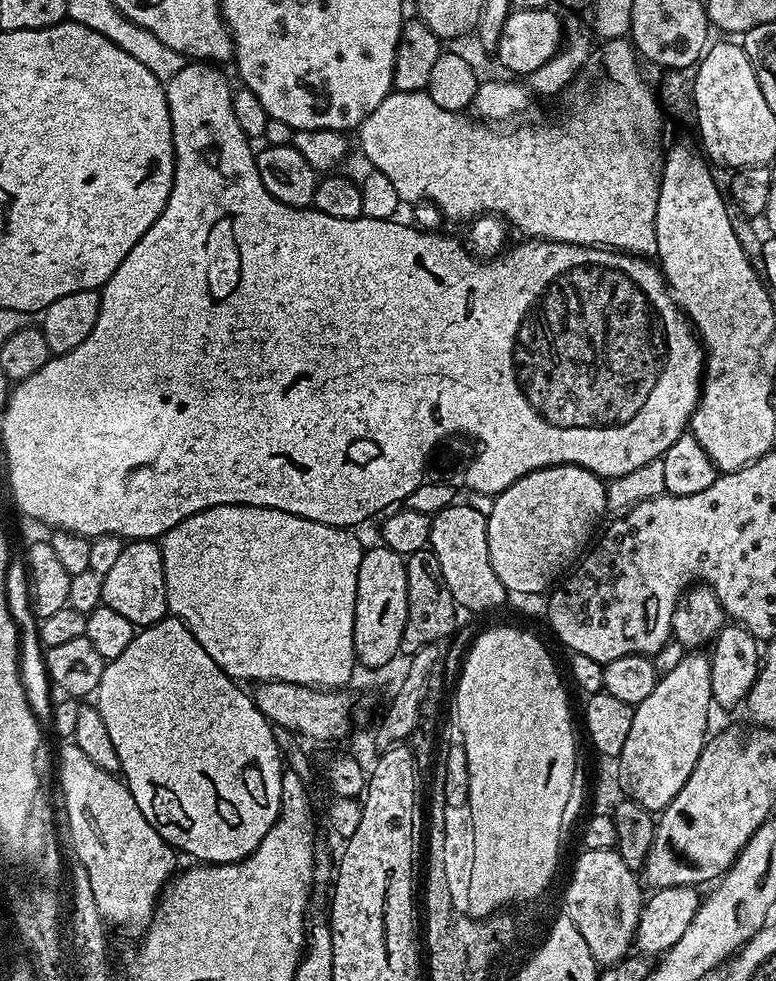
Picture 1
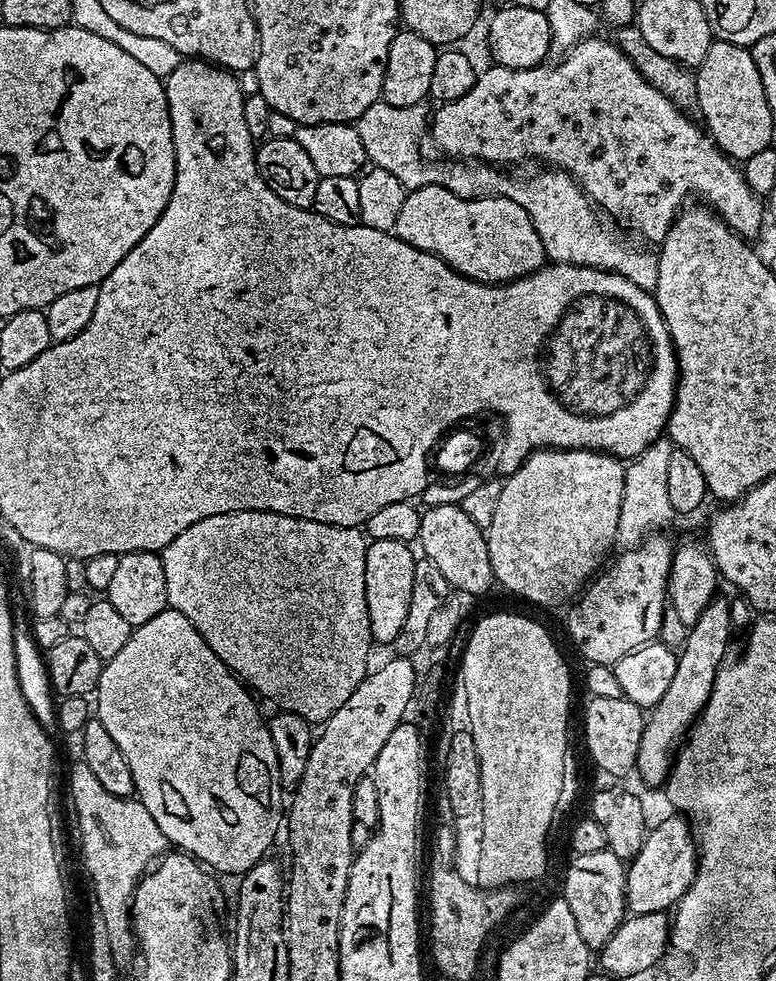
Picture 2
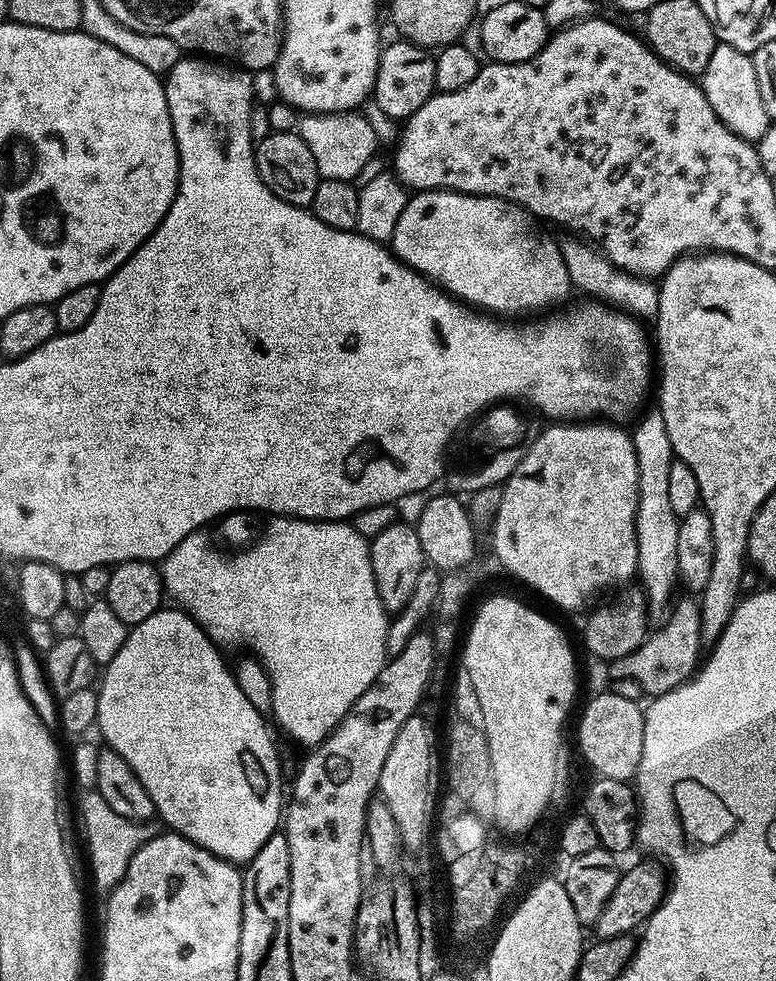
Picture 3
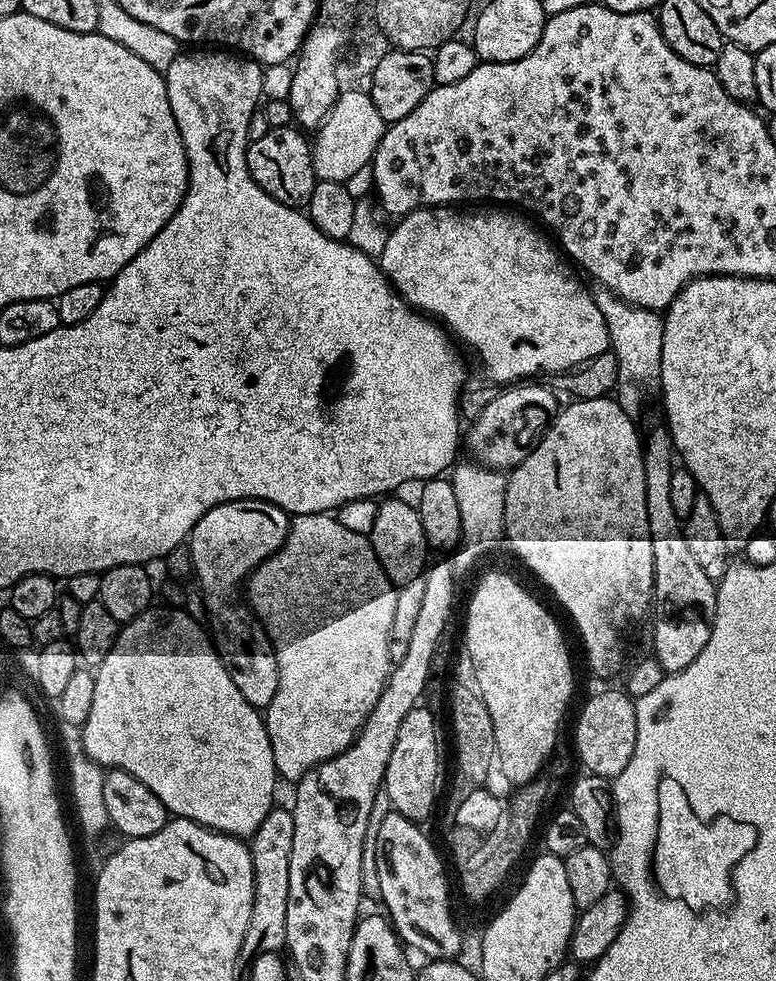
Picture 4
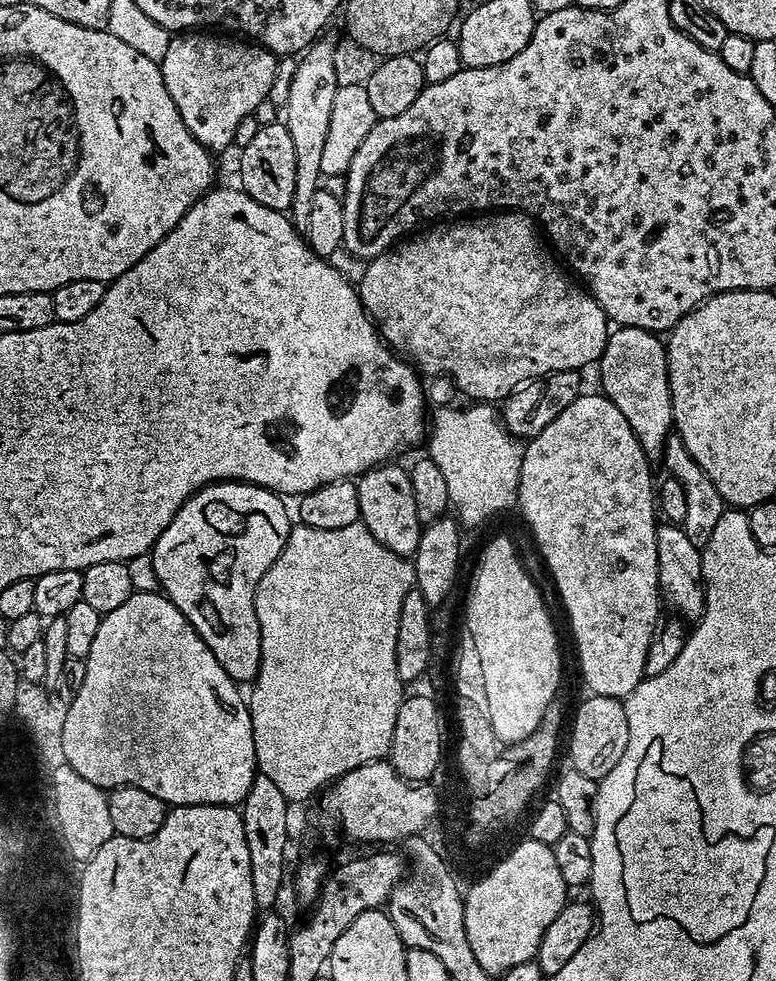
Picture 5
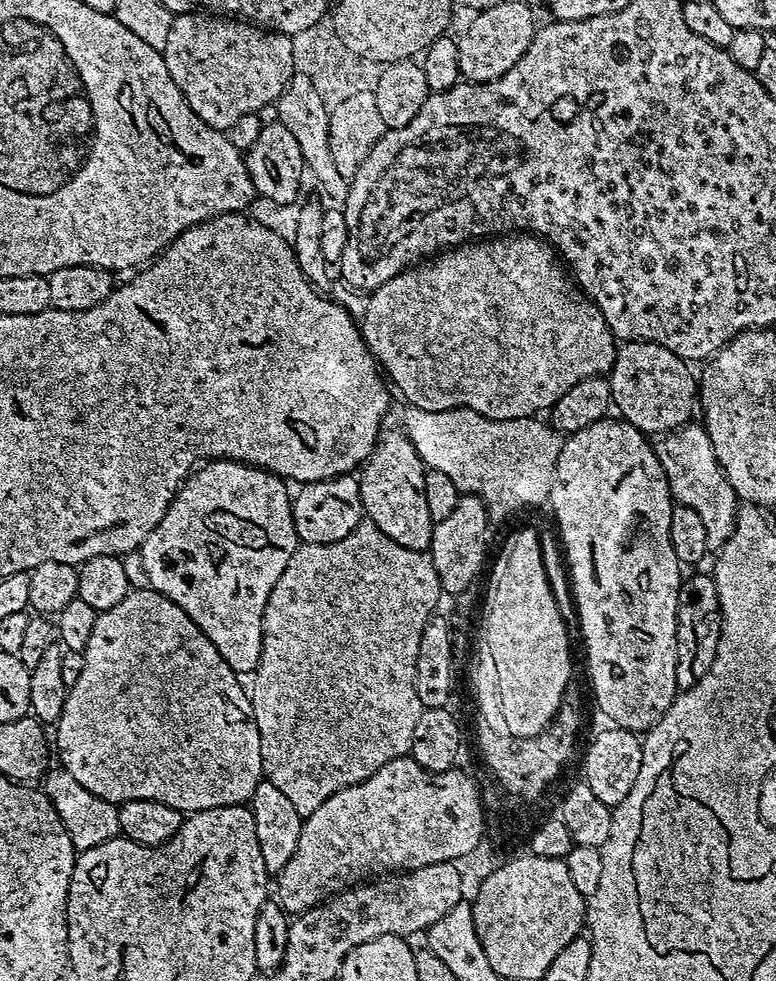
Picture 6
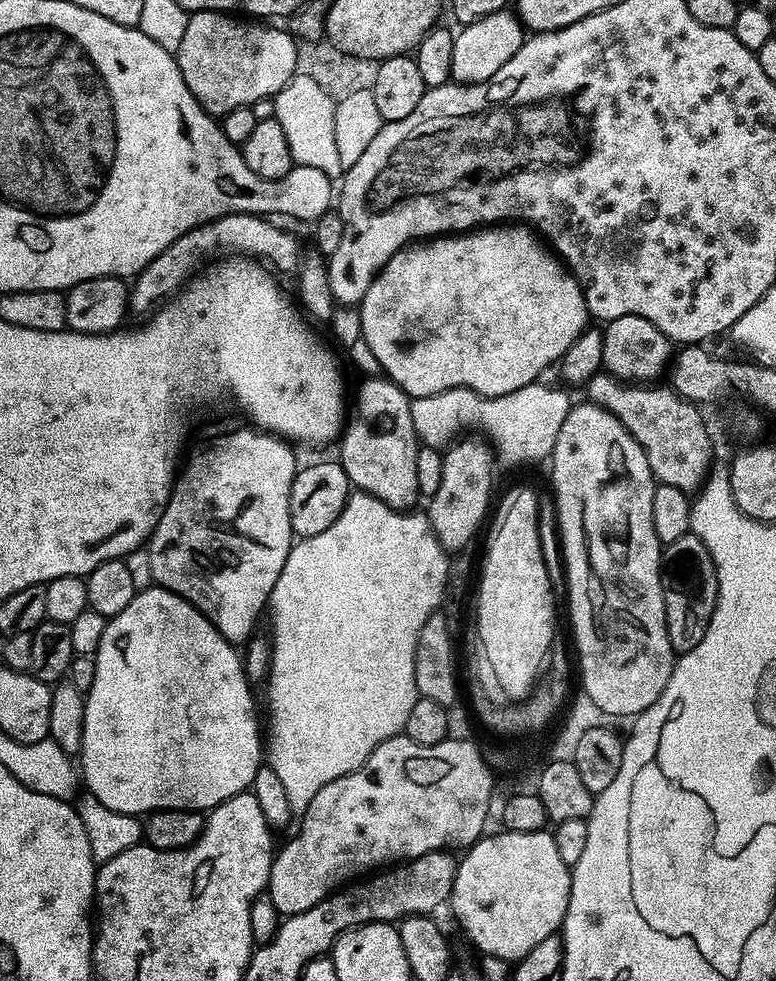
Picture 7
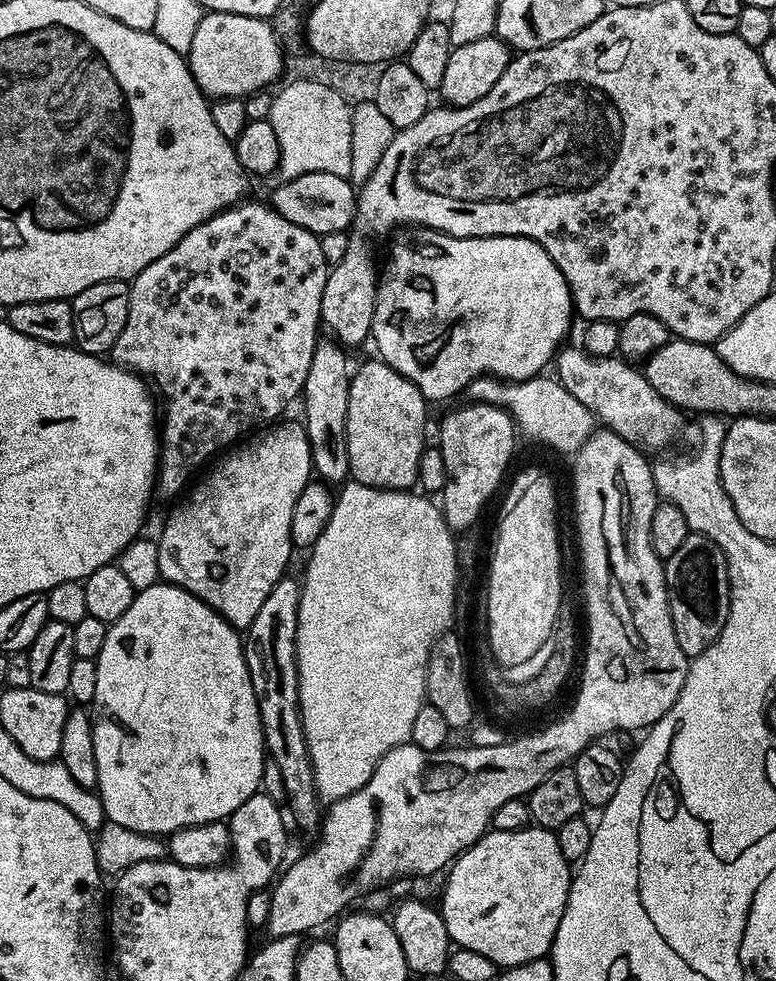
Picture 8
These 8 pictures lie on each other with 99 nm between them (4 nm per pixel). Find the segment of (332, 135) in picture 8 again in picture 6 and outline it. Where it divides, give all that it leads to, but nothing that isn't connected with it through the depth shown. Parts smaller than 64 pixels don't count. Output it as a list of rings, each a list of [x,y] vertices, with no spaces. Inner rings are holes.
[[[293,75],[292,81],[284,87],[284,92],[275,105],[278,123],[286,126],[290,134],[302,149],[307,171],[324,188],[332,192],[343,193],[346,188],[346,177],[338,172],[334,166],[334,159],[331,154],[330,138],[328,137],[328,120],[330,108],[319,96],[310,78],[302,75]]]

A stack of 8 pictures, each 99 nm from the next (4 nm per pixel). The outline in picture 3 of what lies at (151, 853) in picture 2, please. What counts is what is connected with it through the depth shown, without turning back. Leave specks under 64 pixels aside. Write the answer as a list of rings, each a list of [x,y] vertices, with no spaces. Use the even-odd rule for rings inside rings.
[[[95,790],[84,792],[80,800],[80,816],[84,819],[84,836],[88,839],[88,860],[92,863],[92,880],[103,890],[111,890],[126,874],[126,866],[130,866],[130,858],[153,835],[151,823],[122,818],[109,804],[102,794]]]

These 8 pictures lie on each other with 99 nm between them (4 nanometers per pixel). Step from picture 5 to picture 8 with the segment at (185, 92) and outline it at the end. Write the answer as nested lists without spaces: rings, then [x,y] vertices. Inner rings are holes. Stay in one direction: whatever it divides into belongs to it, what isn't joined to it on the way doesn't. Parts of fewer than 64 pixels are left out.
[[[205,11],[186,59],[194,82],[205,97],[216,100],[249,98],[272,84],[286,68],[282,40],[263,16]]]

